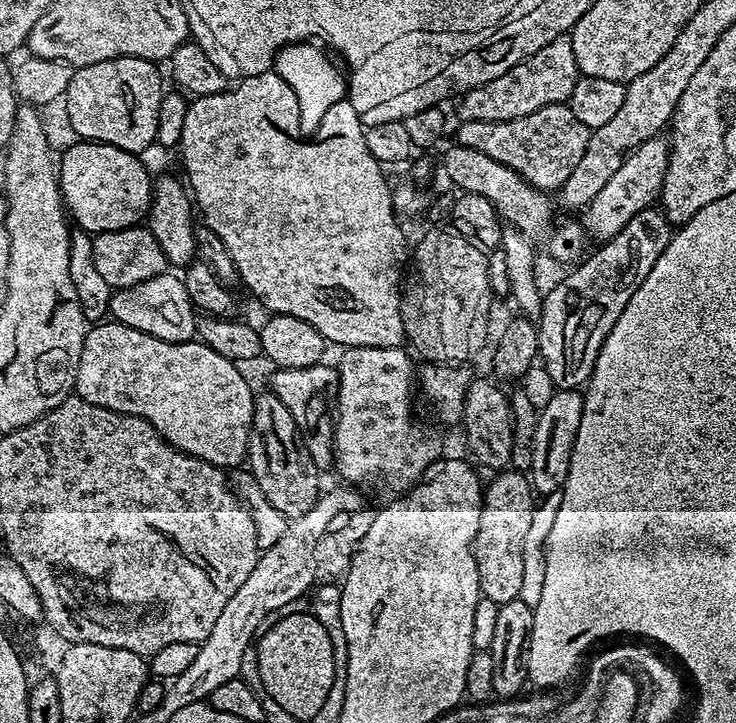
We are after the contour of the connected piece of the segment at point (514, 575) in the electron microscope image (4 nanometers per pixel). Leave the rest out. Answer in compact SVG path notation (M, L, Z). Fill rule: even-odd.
M504 470L494 478L494 482L486 485L482 492L478 530L472 540L474 562L478 566L478 582L480 595L490 598L490 602L501 605L511 600L519 600L522 590L522 558L526 546L526 530L530 530L530 522L534 518L537 501L534 497L532 481L525 473Z

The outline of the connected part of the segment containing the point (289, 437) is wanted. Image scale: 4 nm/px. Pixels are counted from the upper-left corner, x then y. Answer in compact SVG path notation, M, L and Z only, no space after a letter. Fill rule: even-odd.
M264 390L261 396L259 393L254 399L252 425L248 431L246 468L257 480L270 505L288 520L305 514L321 496L321 473L304 448L294 418L290 418L290 410L282 406L280 399L271 390Z

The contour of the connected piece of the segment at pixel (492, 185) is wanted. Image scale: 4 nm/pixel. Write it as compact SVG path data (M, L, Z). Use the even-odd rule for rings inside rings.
M453 143L451 147L444 152L444 172L450 183L457 184L460 192L482 194L482 198L492 203L505 225L512 225L522 233L532 234L551 226L552 204L548 201L551 200L549 193L527 184L519 174L510 170L510 166L494 162L494 158L482 154L482 150L470 150L458 143Z

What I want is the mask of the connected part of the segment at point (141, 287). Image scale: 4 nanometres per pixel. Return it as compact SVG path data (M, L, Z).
M165 270L162 275L150 278L146 282L138 282L129 288L115 289L108 306L111 319L117 324L142 330L142 334L150 334L166 342L189 343L196 336L198 313L192 307L192 299L188 296L183 279L179 275L171 276L171 273Z

